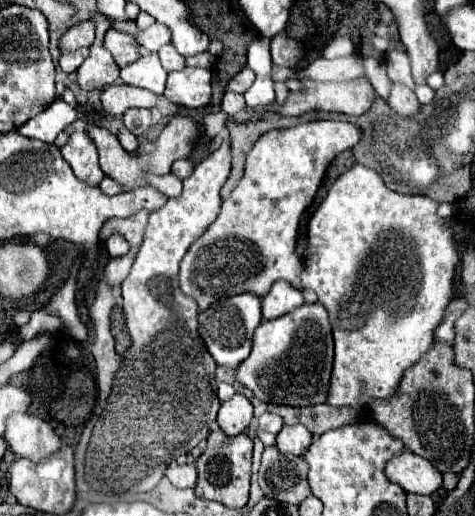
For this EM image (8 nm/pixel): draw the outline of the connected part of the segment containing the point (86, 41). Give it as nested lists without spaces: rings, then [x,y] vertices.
[[[82,21],[72,25],[60,39],[60,53],[70,53],[74,49],[89,48],[95,39],[94,21]]]

